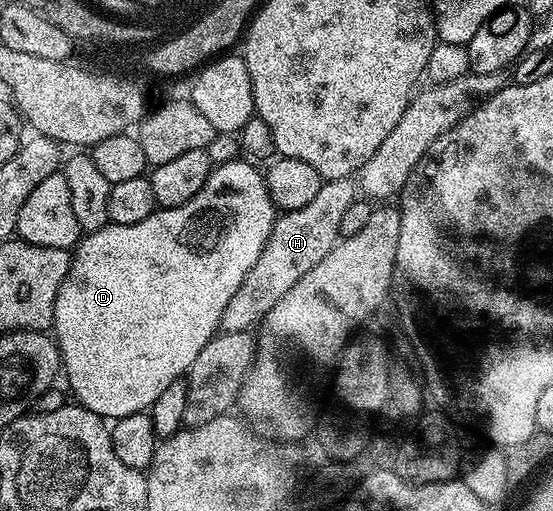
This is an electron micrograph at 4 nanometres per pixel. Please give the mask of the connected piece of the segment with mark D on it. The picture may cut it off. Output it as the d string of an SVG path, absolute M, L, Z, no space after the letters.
M244 158L215 165L211 174L206 178L202 190L198 190L198 194L194 194L190 202L177 208L160 208L153 212L150 218L142 222L134 222L134 226L122 226L109 222L102 230L87 233L76 245L72 252L72 265L68 267L68 273L62 286L58 286L58 298L54 298L52 328L54 339L60 346L63 375L65 377L68 375L68 384L72 387L73 394L77 396L73 397L78 401L80 407L88 408L94 414L112 422L121 420L123 416L130 414L148 412L154 398L158 398L158 394L162 394L166 386L170 386L175 380L181 379L190 371L194 358L197 358L202 348L220 332L222 314L226 306L230 306L230 298L238 294L238 286L242 286L254 262L258 262L258 254L262 254L278 215L278 209L272 203L272 194L268 190L265 173L261 169L259 172L256 168L259 167L255 163Z

